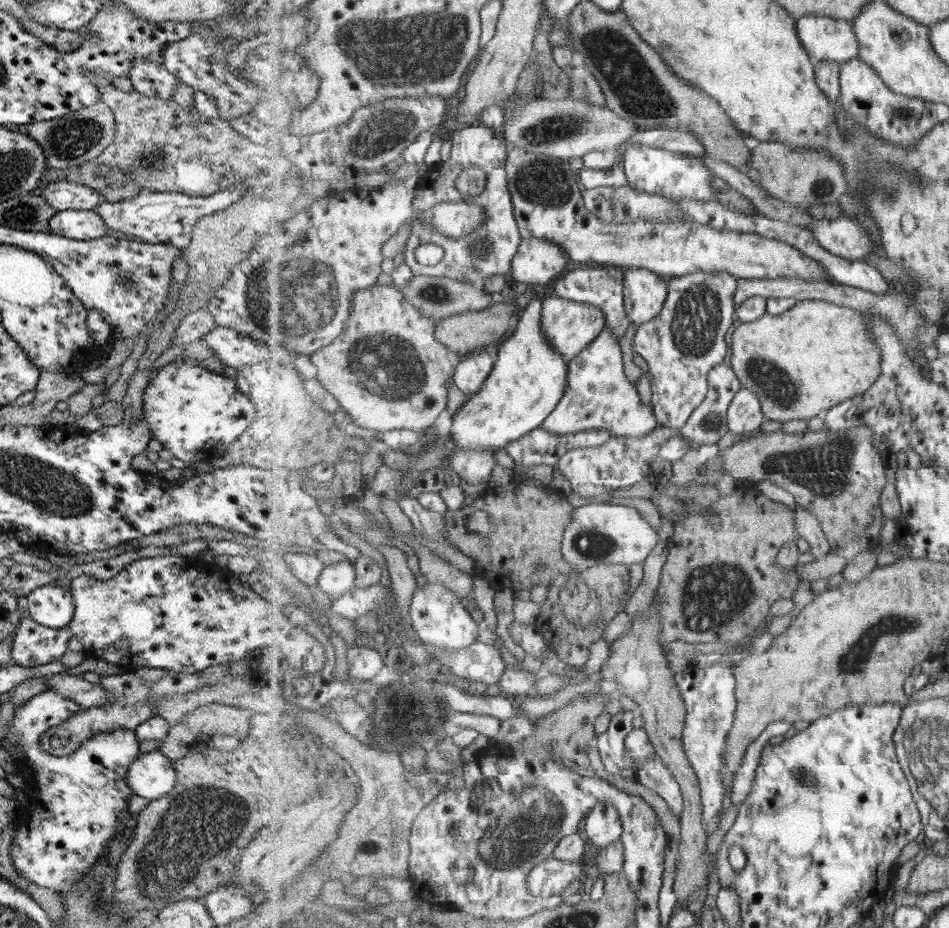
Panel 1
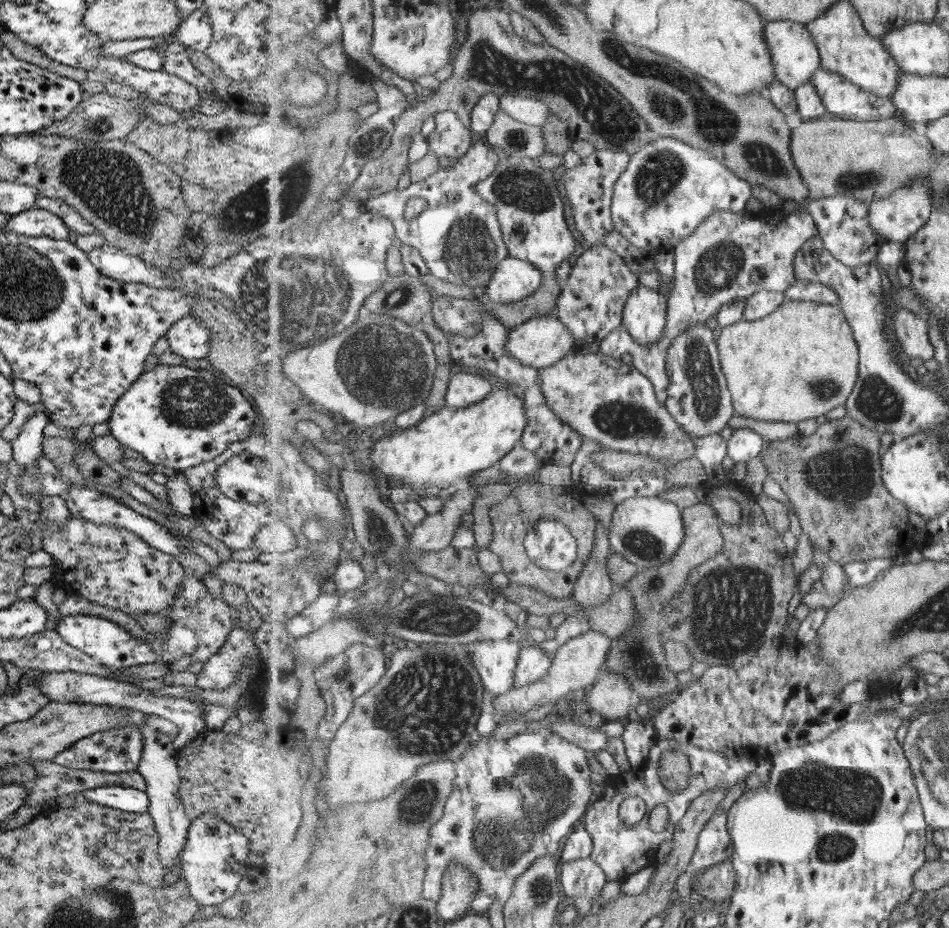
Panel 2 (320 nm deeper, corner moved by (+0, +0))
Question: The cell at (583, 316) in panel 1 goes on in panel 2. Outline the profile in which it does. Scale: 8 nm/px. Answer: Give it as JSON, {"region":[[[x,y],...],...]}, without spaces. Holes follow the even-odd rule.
{"region":[[[552,314],[531,318],[508,331],[505,348],[509,356],[516,358],[521,364],[539,369],[553,366],[567,354],[572,354],[575,344],[576,338],[568,325],[559,320],[556,314]]]}

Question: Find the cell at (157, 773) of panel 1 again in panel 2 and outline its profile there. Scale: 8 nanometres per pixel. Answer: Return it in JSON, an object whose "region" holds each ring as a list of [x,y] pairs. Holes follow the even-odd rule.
{"region":[[[99,786],[81,791],[76,803],[94,802],[123,812],[142,813],[148,809],[145,791],[127,786]]]}

